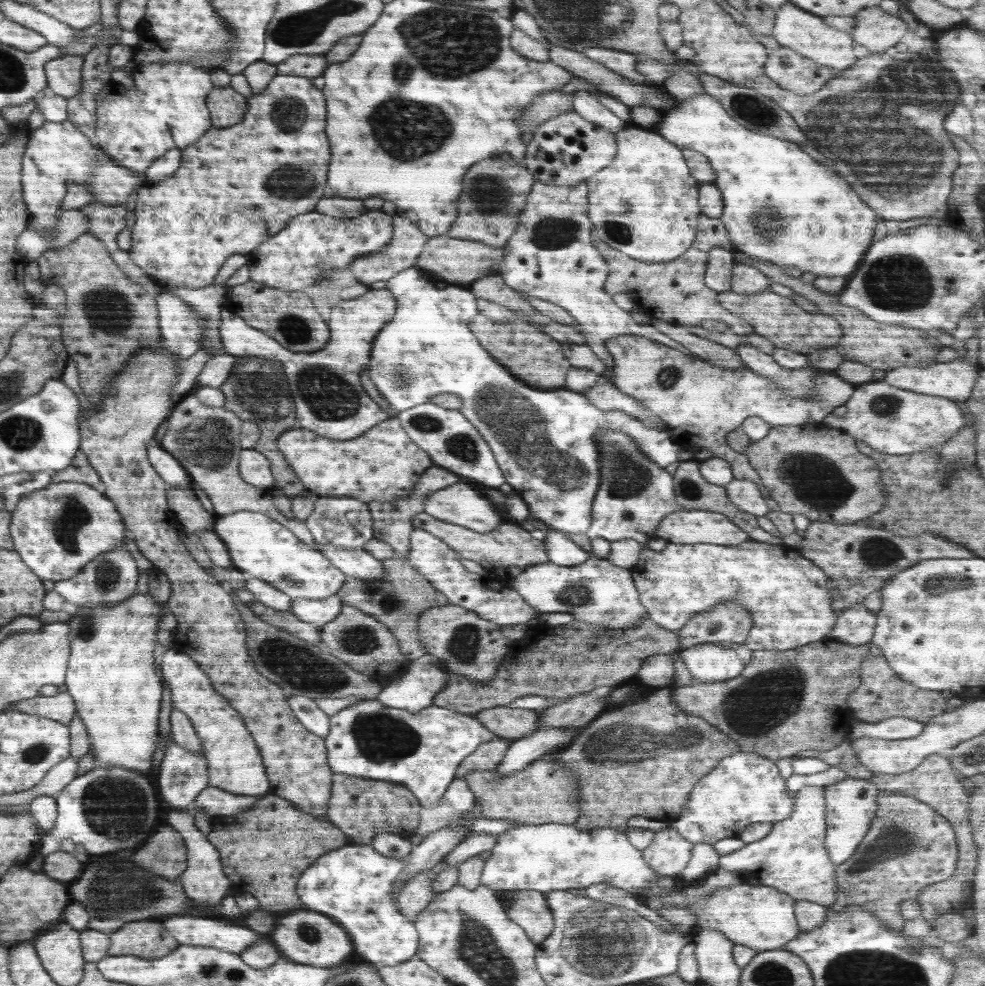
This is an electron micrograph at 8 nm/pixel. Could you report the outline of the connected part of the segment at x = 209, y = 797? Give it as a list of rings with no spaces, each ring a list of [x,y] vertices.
[[[207,787],[196,797],[196,811],[207,812],[210,817],[236,815],[251,809],[267,793],[256,796],[239,795],[218,788]]]

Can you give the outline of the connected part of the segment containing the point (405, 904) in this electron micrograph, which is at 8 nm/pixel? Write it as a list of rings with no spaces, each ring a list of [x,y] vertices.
[[[428,868],[420,872],[419,876],[407,881],[396,896],[396,908],[404,914],[404,918],[410,918],[413,922],[419,912],[423,912],[428,903],[434,899],[431,890],[431,882],[436,880],[437,872]]]

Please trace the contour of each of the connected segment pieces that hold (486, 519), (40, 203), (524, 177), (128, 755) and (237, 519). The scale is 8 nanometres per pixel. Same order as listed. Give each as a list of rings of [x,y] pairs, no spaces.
[[[460,480],[457,483],[438,489],[430,493],[430,495],[425,496],[424,511],[430,514],[430,516],[443,520],[444,522],[451,522],[458,526],[464,526],[468,530],[476,530],[476,532],[482,532],[484,534],[486,532],[492,532],[498,524],[504,524],[510,521],[501,512],[500,507],[492,503],[482,493],[480,488],[473,486],[470,481],[466,482]]]
[[[71,120],[64,122],[44,122],[43,126],[34,130],[29,130],[29,145],[24,150],[22,156],[22,198],[28,207],[29,222],[24,233],[20,233],[17,238],[17,248],[30,261],[42,256],[50,249],[52,238],[50,238],[50,227],[56,225],[56,221],[61,216],[62,204],[65,197],[68,196],[70,184],[88,184],[88,192],[91,192],[93,202],[102,202],[108,206],[118,206],[125,204],[130,198],[130,194],[136,188],[142,188],[148,183],[145,173],[136,173],[119,165],[112,157],[99,145],[94,145],[90,141],[89,135],[86,135],[79,127],[75,127]]]
[[[494,156],[473,164],[462,176],[458,214],[446,236],[503,247],[516,231],[518,215],[526,206],[526,197],[534,183],[532,174],[520,162]]]
[[[134,594],[128,601],[114,606],[82,608],[66,621],[70,625],[68,641],[70,654],[67,662],[65,681],[68,692],[76,703],[76,714],[84,722],[90,734],[91,752],[96,768],[115,768],[134,771],[138,775],[150,773],[152,758],[157,750],[158,718],[162,688],[160,678],[154,671],[154,648],[159,629],[161,608],[168,606],[148,594]]]
[[[238,512],[219,515],[215,518],[213,529],[224,542],[236,569],[267,582],[290,598],[324,600],[337,594],[344,583],[345,574],[322,552],[303,544],[286,526],[266,514]]]

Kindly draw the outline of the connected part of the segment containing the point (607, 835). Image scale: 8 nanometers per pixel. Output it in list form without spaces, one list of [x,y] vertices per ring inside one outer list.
[[[555,823],[512,827],[498,835],[498,843],[491,852],[490,859],[484,863],[480,883],[494,892],[537,891],[549,894],[606,884],[624,890],[626,895],[652,910],[660,910],[672,906],[660,899],[671,893],[671,890],[659,886],[660,880],[674,880],[673,888],[685,892],[686,887],[703,886],[707,878],[703,875],[693,883],[684,880],[682,874],[661,876],[644,861],[641,851],[630,844],[625,832],[608,827],[578,830],[573,825]]]

